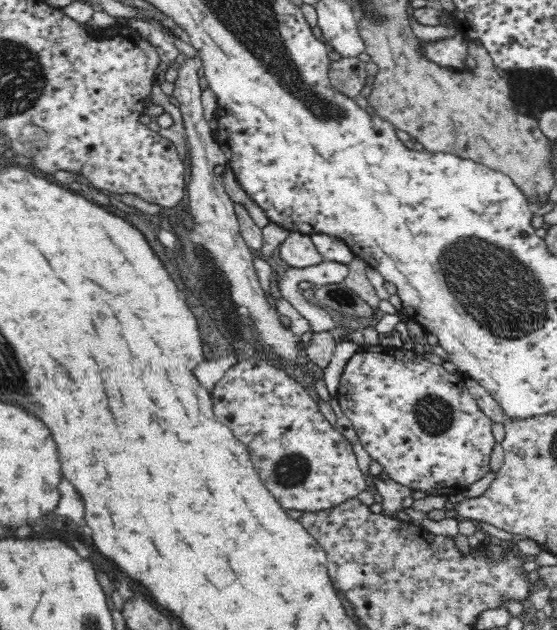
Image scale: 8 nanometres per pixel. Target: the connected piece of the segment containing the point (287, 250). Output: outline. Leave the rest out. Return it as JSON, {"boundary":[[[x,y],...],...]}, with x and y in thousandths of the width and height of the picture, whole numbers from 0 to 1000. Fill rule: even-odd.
{"boundary":[[[519,368],[499,392],[499,400],[512,417],[530,425],[562,422],[582,414],[557,375],[540,368]]]}

